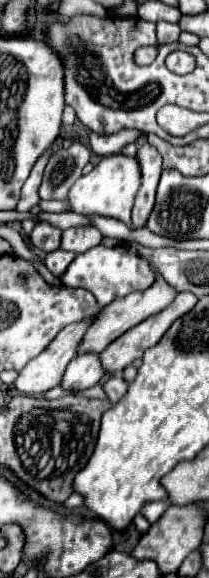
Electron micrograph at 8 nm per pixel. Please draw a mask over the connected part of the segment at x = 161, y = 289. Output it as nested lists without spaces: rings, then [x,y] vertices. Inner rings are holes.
[[[162,276],[156,278],[156,282],[148,288],[148,290],[142,290],[142,292],[132,292],[128,296],[122,296],[122,298],[116,298],[112,304],[108,304],[100,314],[98,314],[98,320],[88,328],[86,336],[82,338],[80,346],[78,346],[78,354],[84,354],[84,352],[96,352],[100,354],[110,342],[114,342],[118,336],[122,336],[124,332],[128,332],[130,328],[134,328],[136,324],[140,324],[142,320],[146,320],[148,316],[152,314],[158,314],[160,310],[164,310],[174,298],[176,298],[176,290],[172,286],[166,286],[166,282],[162,282]]]

